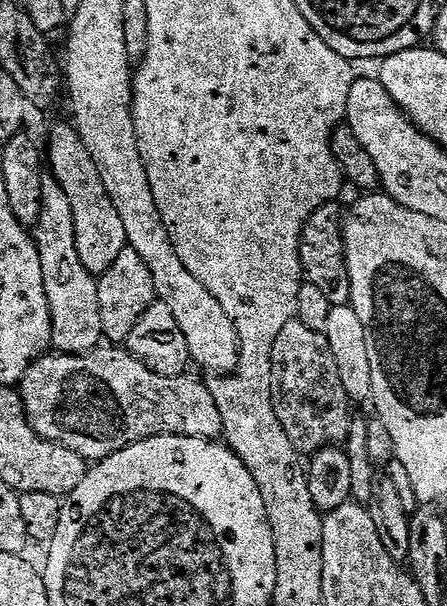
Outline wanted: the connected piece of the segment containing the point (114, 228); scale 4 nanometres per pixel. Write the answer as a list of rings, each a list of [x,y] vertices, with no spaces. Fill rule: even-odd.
[[[88,151],[78,153],[74,161],[46,161],[52,172],[51,178],[62,185],[66,197],[70,197],[70,209],[74,213],[74,233],[76,248],[82,265],[94,276],[101,276],[102,269],[109,269],[128,246],[126,229],[122,229],[122,217],[114,209],[114,201],[106,197],[106,185],[94,165]],[[88,165],[88,167],[86,167]]]

